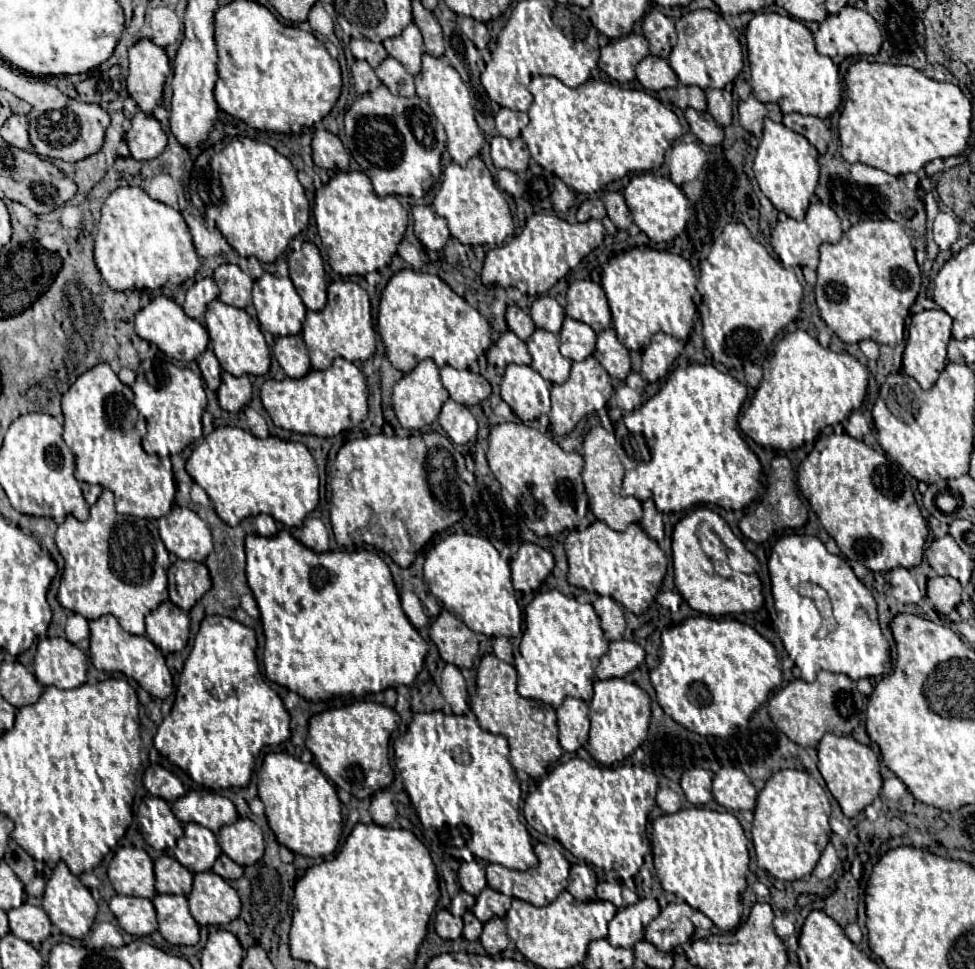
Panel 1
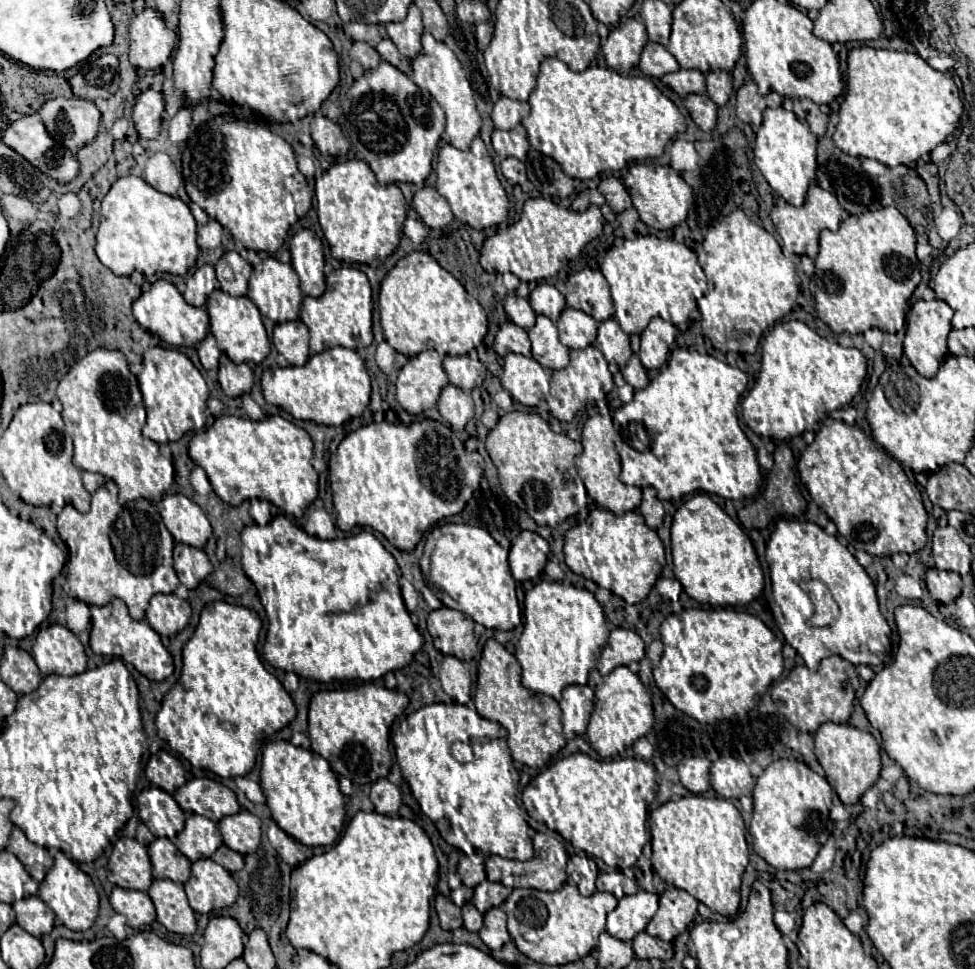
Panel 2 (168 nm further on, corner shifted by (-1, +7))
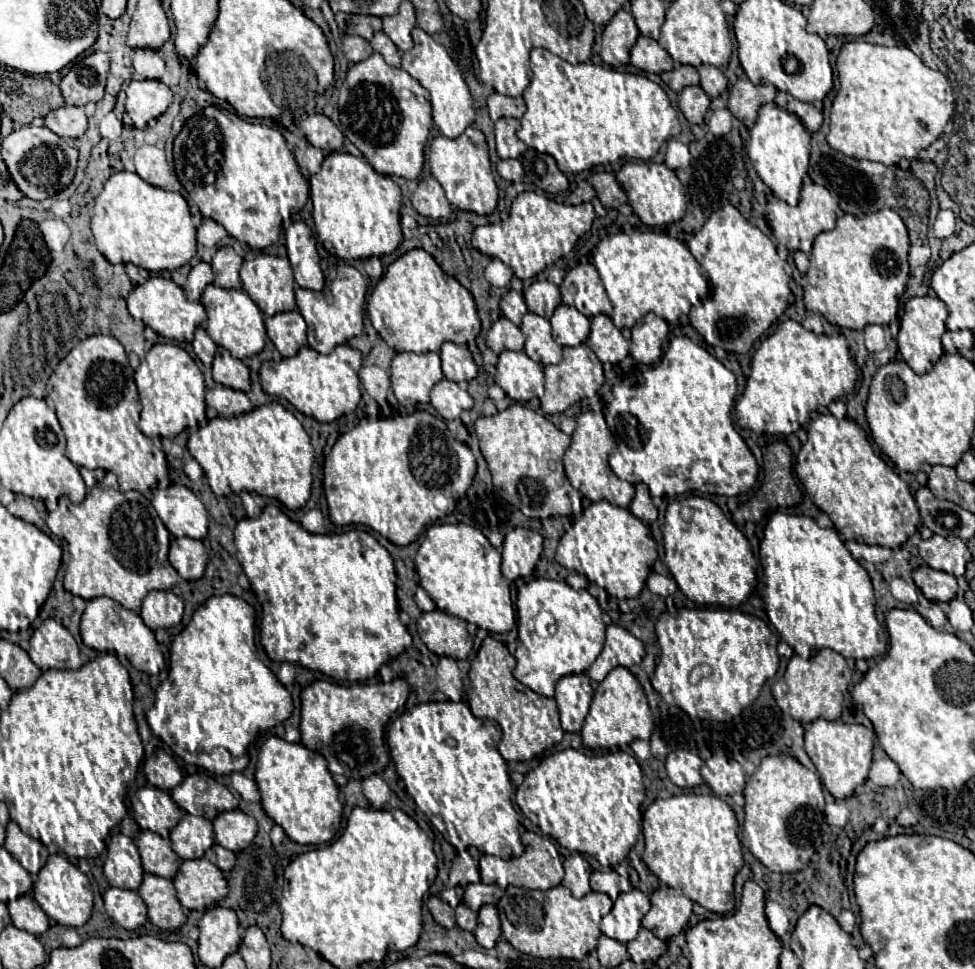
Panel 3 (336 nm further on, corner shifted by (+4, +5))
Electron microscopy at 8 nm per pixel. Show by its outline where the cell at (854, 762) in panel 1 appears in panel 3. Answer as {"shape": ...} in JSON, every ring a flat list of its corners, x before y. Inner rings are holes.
{"shape":[[817,719,805,729,805,753,817,767,821,783,837,801,851,797,855,787,867,779,873,759,873,741,875,733,871,729,867,729,865,725,849,725,841,719]]}

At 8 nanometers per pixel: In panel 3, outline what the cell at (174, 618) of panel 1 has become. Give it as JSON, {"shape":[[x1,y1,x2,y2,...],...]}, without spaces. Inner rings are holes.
{"shape":[[151,591,143,599,139,609,141,619,147,627,173,627,181,621,183,615,183,601,173,591]]}

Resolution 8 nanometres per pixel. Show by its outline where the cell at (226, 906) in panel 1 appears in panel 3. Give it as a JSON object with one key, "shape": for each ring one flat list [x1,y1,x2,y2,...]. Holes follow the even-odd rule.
{"shape":[[207,859,183,861,173,883,179,903,189,911,207,911,227,895,227,881,221,869]]}

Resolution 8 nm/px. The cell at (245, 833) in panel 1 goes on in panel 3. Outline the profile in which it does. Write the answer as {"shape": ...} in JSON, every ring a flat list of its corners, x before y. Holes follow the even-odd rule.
{"shape":[[235,809,219,813,213,819,213,831,215,831,215,841,221,847,239,853,253,841,257,833,257,821,251,815]]}

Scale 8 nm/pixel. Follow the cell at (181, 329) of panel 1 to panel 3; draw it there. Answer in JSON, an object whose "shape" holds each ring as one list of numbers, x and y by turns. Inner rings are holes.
{"shape":[[149,277,145,283,137,285,129,293,127,307,135,319,143,321,161,337,175,339,175,341,193,341,195,327,207,319,205,307,201,303,187,301,185,291,179,285,175,285,171,279,163,279,163,277]]}

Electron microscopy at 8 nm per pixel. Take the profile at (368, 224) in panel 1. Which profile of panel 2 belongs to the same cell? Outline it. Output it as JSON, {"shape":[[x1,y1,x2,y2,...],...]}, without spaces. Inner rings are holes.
{"shape":[[360,159,334,163,320,179,316,179,316,211,324,237,330,243,332,255,338,261,346,263,372,263,374,259,386,259,388,255,392,255,400,243,402,227,406,221,406,201,398,185,378,185,372,169]]}

